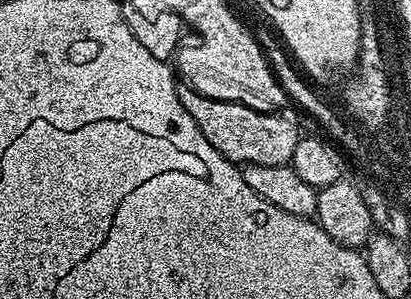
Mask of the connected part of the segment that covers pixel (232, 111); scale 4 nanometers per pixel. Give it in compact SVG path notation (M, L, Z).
M186 85L180 88L180 92L187 113L195 117L195 125L199 125L203 137L207 137L207 141L224 159L238 165L254 163L280 167L292 160L299 132L291 120L284 119L284 114L247 109L247 105L228 103L222 99L208 99Z

